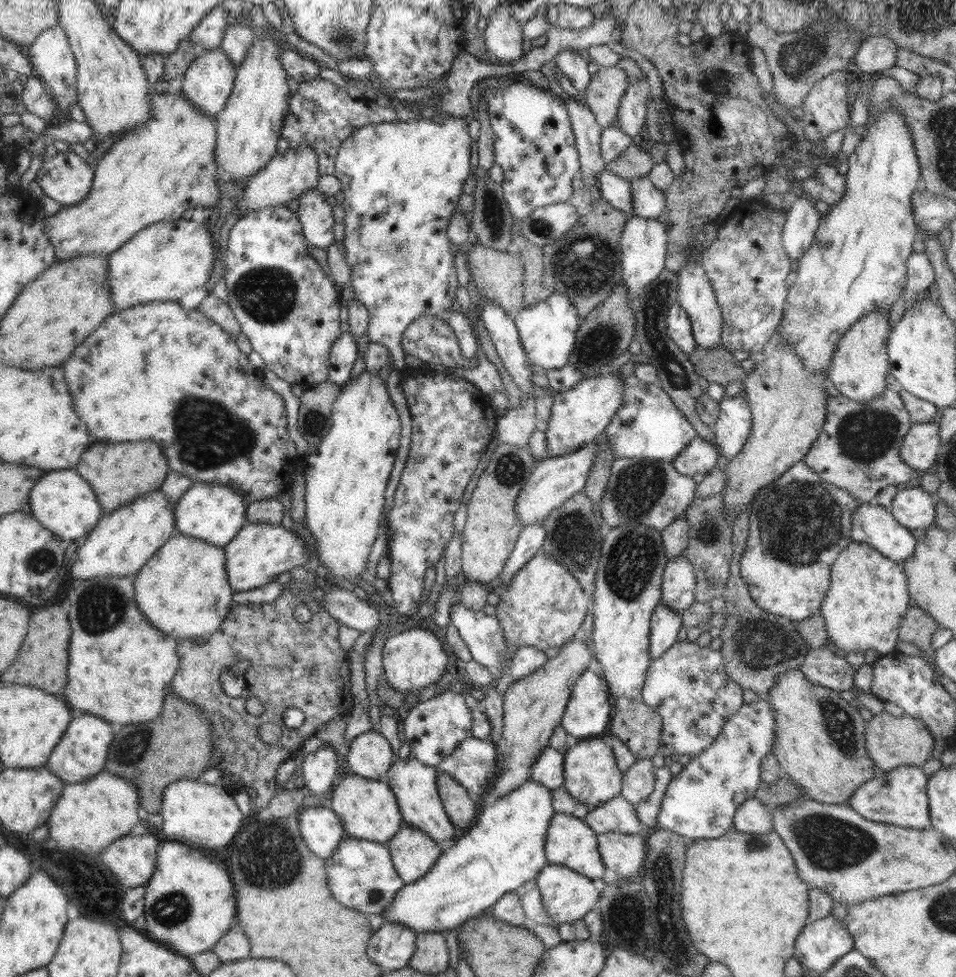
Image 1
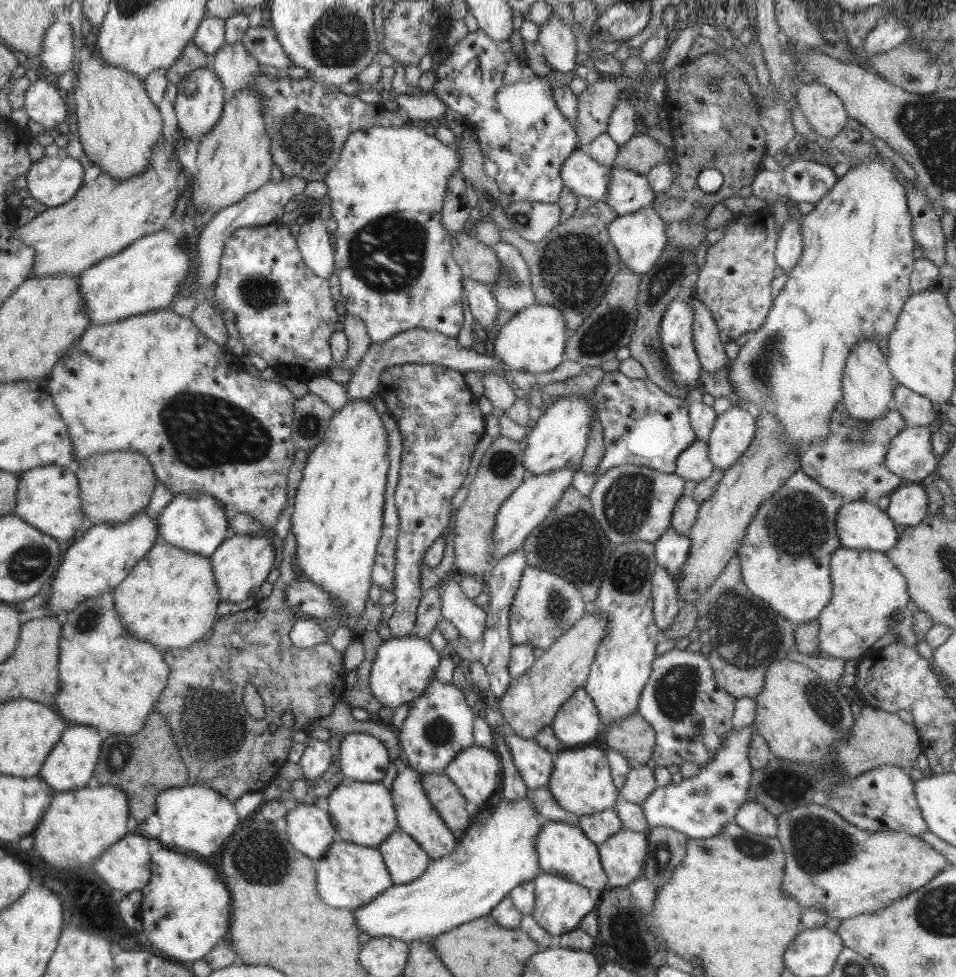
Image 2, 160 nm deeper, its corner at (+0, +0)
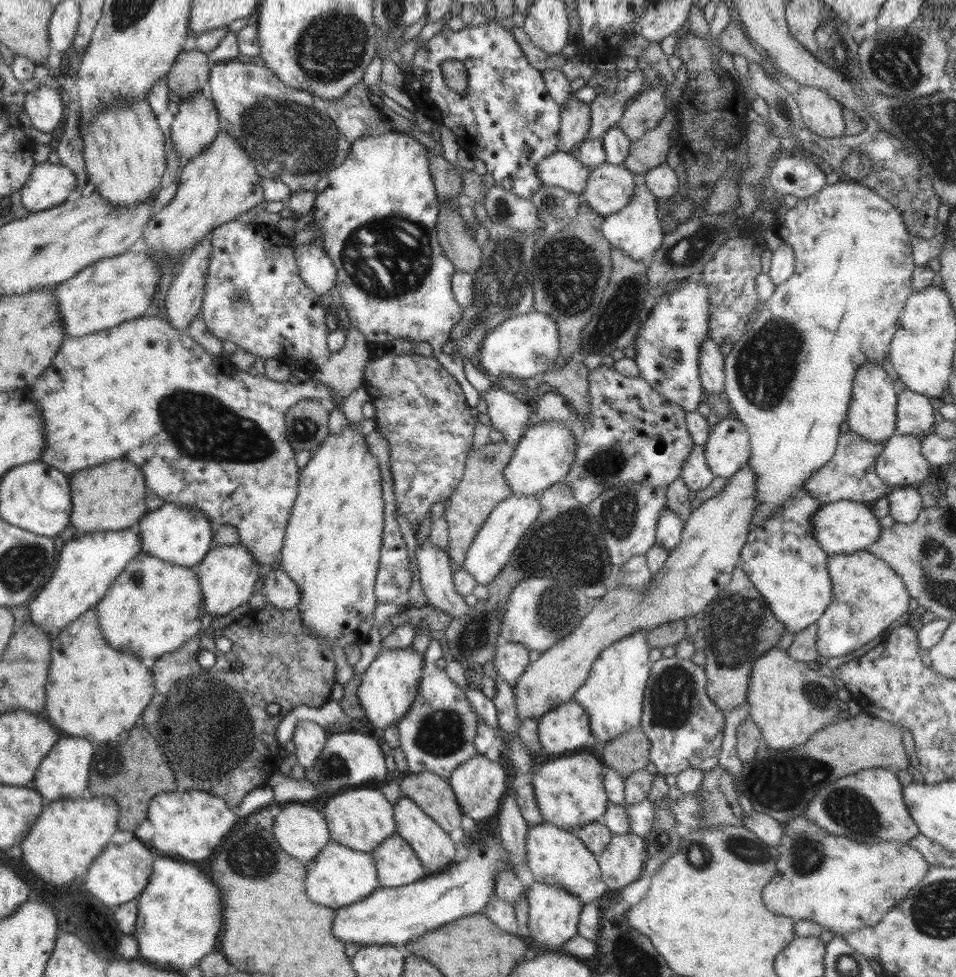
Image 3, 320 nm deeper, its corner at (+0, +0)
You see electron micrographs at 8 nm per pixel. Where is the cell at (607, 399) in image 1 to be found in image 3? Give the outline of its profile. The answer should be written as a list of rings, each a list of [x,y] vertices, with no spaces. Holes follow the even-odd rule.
[[[561,420],[533,421],[518,441],[504,477],[516,497],[538,496],[541,491],[564,481],[576,458],[572,431]]]

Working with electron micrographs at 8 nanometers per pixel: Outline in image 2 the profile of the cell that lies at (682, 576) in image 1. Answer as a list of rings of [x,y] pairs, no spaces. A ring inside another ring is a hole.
[[[671,527],[655,542],[657,564],[668,571],[674,582],[682,578],[681,568],[688,558],[690,545],[688,536],[678,534]]]

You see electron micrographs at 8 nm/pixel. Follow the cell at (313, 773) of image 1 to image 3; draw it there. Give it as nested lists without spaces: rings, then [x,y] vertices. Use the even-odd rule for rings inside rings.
[[[298,721],[293,735],[296,758],[302,768],[310,768],[317,762],[327,741],[324,728],[314,724],[314,721]]]

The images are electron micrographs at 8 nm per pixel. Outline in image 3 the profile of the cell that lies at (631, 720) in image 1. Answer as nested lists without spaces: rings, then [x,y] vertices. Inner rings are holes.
[[[634,730],[609,740],[600,750],[602,763],[611,766],[628,778],[634,771],[642,770],[649,763],[651,742],[642,730]]]

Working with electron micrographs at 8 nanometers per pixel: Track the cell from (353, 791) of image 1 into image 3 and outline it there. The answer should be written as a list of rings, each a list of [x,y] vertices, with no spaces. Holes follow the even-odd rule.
[[[350,788],[340,791],[323,806],[322,815],[326,819],[330,838],[358,852],[371,853],[383,840],[396,832],[393,805],[378,790]]]

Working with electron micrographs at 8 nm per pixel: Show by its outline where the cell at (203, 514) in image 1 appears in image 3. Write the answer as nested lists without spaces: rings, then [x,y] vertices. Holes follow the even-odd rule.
[[[165,503],[161,508],[147,512],[136,524],[143,552],[154,555],[164,562],[190,567],[197,565],[212,548],[214,526],[204,512],[171,503]]]

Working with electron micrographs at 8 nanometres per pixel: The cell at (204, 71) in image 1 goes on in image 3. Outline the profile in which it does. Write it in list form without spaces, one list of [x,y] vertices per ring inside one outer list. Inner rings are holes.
[[[195,92],[181,98],[178,114],[171,124],[171,142],[177,155],[195,158],[216,138],[220,130],[218,111],[212,98],[203,92]]]

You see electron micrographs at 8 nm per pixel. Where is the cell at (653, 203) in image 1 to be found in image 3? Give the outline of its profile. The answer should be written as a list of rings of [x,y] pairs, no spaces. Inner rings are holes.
[[[604,162],[600,166],[591,167],[584,190],[580,194],[581,201],[587,202],[589,207],[602,216],[618,212],[632,200],[635,173],[620,164]]]

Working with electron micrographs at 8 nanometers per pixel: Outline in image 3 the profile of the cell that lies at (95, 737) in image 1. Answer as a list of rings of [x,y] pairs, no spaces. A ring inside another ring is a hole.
[[[60,738],[42,759],[36,769],[31,786],[43,796],[43,806],[56,800],[83,797],[83,790],[90,786],[89,777],[92,773],[94,743],[85,738]]]

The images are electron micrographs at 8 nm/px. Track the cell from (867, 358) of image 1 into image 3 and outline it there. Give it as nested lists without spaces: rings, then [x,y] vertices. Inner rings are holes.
[[[867,362],[856,371],[853,380],[852,398],[848,407],[847,419],[850,431],[865,437],[872,443],[884,443],[896,434],[898,392],[895,382],[884,371],[882,365]]]

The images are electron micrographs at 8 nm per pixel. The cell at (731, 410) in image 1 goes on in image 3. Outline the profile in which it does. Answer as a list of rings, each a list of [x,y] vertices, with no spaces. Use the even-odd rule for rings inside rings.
[[[735,416],[718,421],[710,429],[704,445],[706,463],[715,477],[728,480],[750,459],[748,429]]]

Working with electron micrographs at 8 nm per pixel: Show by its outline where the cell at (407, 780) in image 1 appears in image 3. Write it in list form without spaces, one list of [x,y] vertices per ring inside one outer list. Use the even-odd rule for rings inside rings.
[[[401,796],[393,806],[396,832],[410,845],[410,848],[420,859],[426,876],[440,872],[449,864],[454,863],[456,858],[456,847],[454,841],[447,832],[426,814],[411,798]]]

